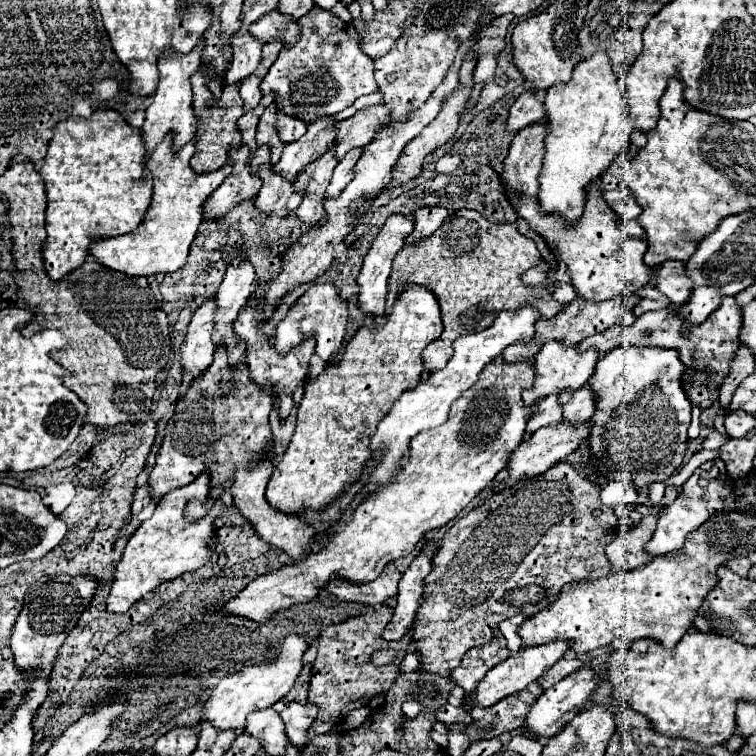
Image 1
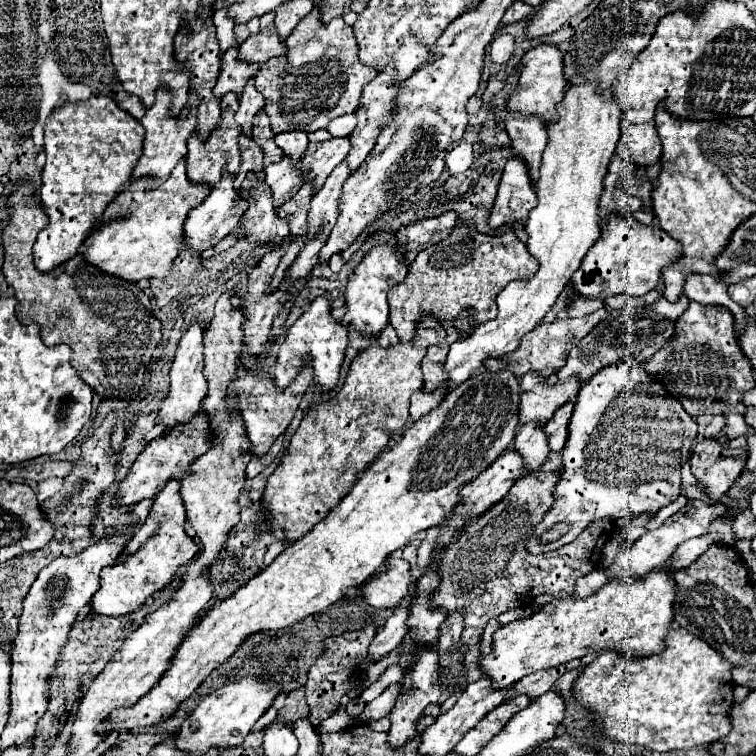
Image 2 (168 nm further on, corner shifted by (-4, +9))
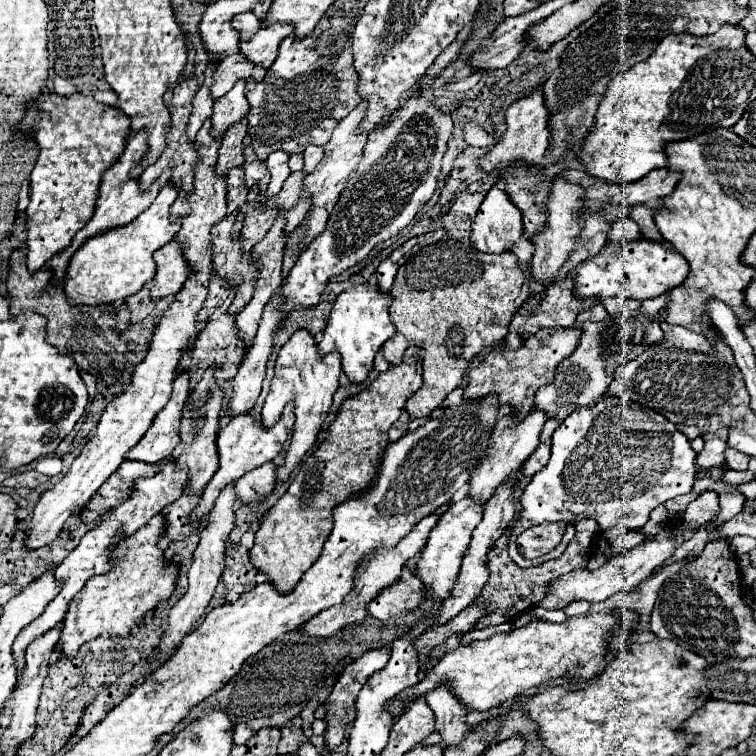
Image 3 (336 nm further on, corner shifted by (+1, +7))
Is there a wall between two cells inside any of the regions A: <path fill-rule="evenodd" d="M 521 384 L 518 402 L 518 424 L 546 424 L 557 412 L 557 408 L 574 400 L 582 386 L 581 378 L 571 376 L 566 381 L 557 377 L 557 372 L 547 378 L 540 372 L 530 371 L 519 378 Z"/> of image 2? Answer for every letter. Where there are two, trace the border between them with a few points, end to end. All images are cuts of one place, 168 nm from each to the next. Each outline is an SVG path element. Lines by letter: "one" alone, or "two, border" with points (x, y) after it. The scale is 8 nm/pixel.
A: one

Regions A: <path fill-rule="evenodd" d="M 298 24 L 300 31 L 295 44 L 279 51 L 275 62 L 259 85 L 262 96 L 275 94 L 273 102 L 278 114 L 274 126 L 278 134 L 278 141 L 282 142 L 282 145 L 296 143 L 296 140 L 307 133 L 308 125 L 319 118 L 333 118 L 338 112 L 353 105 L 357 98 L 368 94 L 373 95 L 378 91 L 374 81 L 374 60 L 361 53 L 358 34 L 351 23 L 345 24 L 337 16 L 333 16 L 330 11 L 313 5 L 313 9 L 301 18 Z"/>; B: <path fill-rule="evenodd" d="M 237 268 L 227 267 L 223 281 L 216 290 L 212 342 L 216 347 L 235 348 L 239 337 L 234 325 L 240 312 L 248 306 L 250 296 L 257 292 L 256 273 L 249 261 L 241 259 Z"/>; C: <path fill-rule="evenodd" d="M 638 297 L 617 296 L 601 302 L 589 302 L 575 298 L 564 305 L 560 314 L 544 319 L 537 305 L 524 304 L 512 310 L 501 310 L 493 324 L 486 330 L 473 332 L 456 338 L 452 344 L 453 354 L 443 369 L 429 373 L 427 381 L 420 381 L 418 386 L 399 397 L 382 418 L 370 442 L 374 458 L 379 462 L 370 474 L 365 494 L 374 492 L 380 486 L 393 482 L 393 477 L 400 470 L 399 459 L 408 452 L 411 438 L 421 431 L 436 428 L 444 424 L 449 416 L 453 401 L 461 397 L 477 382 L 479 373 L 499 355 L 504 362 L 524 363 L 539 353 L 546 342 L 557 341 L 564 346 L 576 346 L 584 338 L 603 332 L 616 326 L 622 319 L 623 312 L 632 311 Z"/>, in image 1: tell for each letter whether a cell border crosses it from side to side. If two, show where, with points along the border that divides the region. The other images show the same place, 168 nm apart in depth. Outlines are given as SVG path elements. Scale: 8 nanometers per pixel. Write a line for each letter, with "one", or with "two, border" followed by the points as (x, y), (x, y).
A: two, border (278, 113), (283, 112), (287, 116), (297, 117), (307, 125)
B: one
C: two, border (541, 316), (535, 323), (535, 331), (529, 341), (515, 342), (509, 345), (501, 354)

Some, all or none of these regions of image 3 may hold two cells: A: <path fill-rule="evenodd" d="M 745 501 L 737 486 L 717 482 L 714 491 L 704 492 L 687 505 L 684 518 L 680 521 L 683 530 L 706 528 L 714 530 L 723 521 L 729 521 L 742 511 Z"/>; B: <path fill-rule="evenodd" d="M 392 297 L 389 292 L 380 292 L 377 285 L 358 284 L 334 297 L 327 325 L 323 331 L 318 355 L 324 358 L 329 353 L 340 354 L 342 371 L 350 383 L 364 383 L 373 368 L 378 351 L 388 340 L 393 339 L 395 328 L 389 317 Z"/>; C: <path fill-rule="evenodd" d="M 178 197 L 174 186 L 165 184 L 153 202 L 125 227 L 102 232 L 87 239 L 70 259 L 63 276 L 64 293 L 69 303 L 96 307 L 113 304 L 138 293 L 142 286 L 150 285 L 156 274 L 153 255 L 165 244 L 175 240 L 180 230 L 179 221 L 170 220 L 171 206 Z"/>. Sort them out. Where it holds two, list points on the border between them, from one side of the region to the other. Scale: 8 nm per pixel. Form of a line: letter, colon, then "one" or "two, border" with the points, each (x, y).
A: two, border (714, 490), (718, 495), (719, 508), (706, 527)
B: one
C: one

